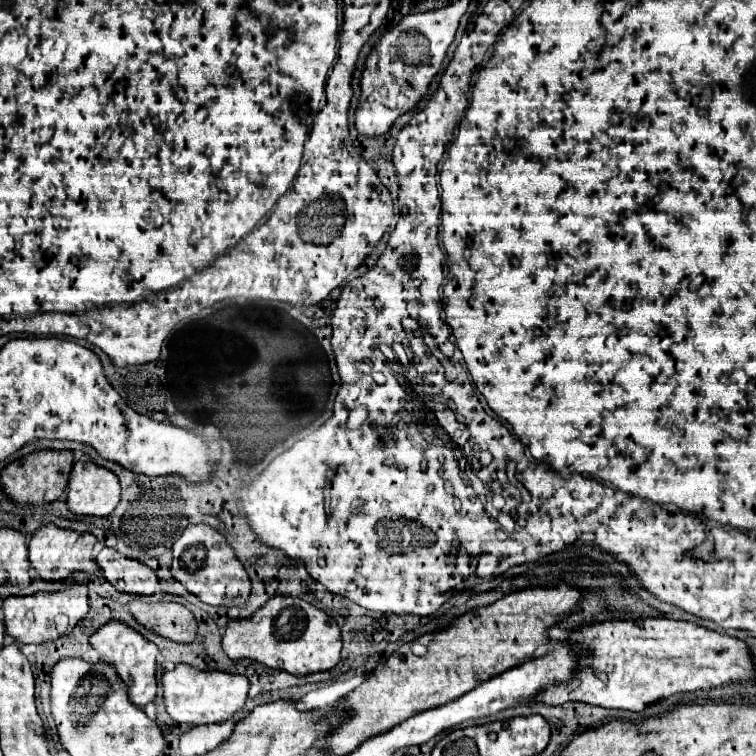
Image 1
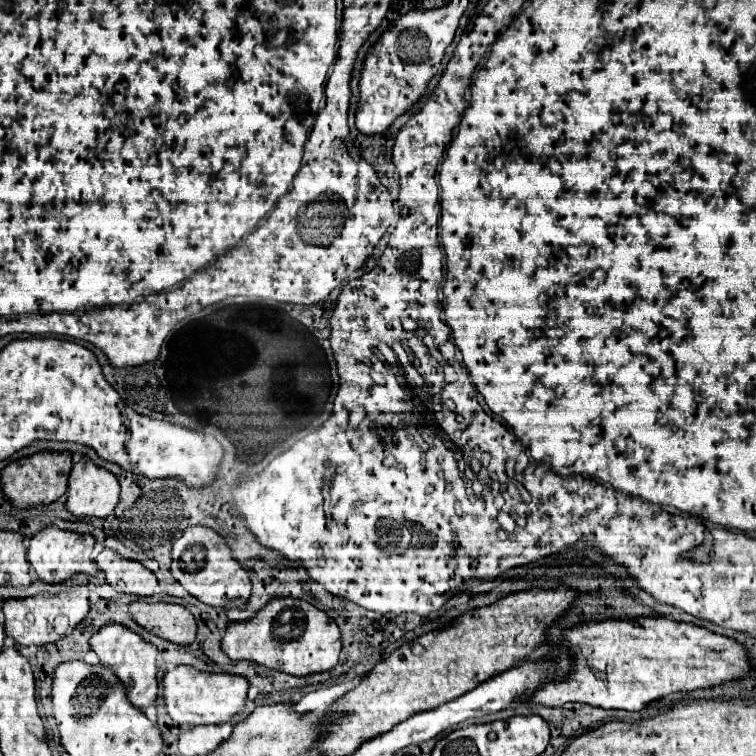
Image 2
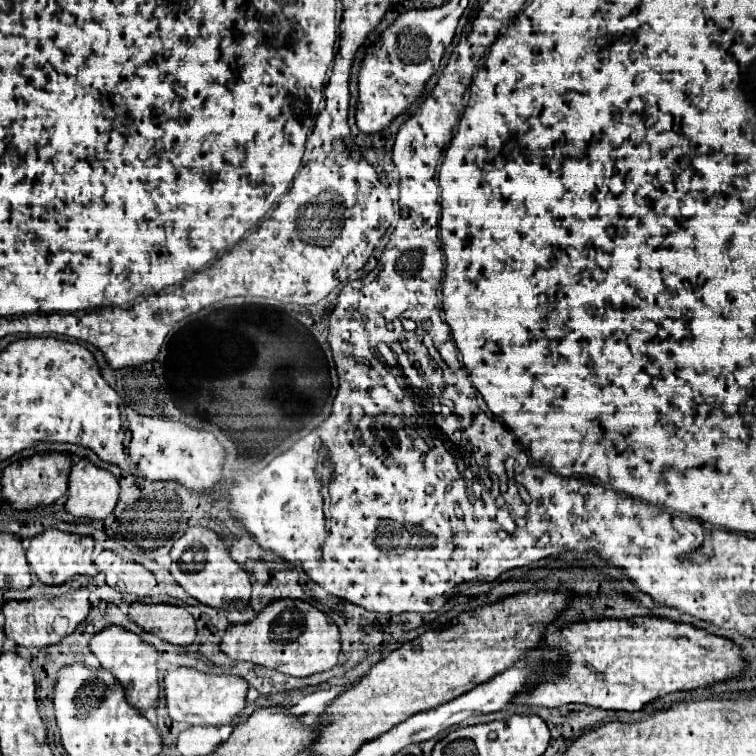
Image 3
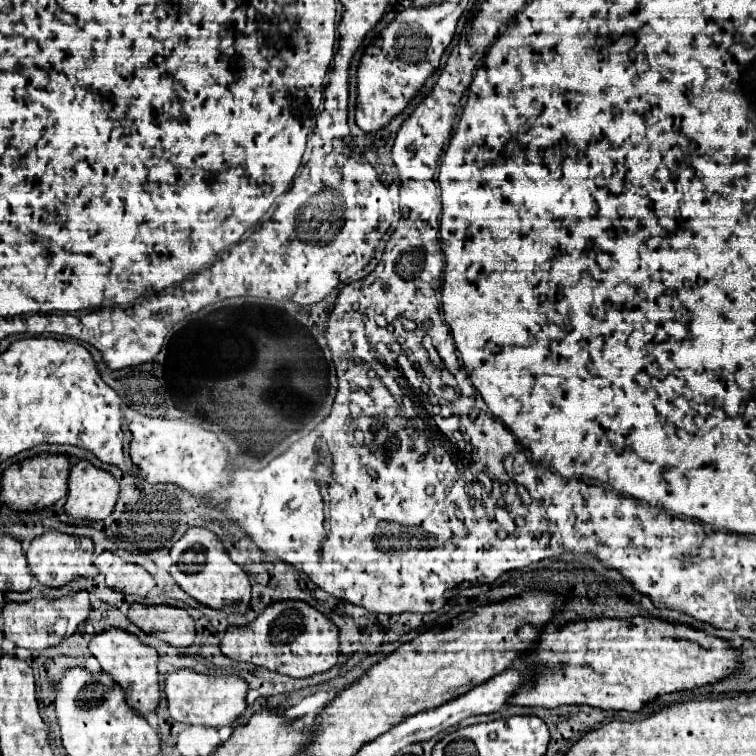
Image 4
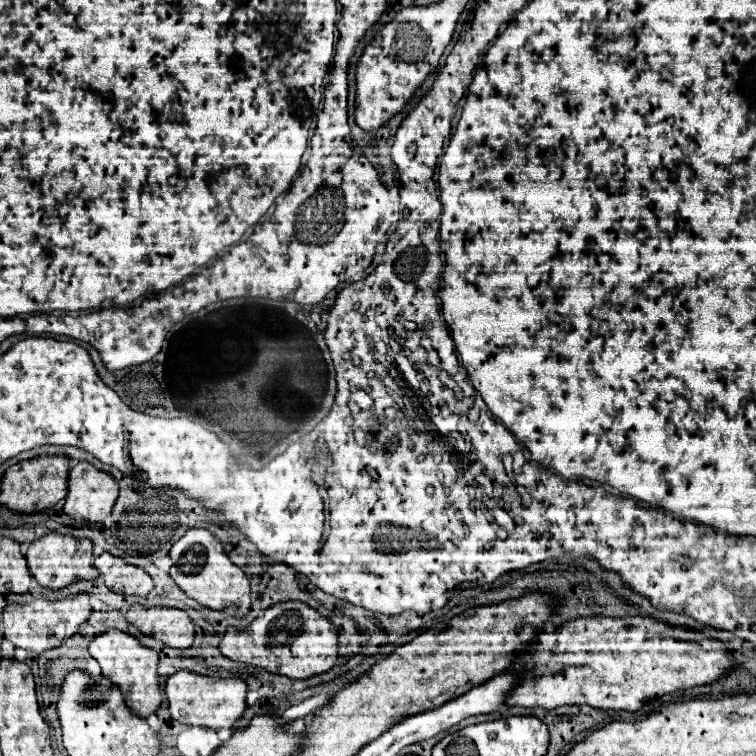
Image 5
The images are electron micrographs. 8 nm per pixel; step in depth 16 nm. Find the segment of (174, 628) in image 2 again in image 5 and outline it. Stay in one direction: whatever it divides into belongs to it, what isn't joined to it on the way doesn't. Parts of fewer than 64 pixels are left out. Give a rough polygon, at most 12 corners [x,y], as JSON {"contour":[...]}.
{"contour":[[132,606],[126,620],[170,648],[190,648],[184,610]]}

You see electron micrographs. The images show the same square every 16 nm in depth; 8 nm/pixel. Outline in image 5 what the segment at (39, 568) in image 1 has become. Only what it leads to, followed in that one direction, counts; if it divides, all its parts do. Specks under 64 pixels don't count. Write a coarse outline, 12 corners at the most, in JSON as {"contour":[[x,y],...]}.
{"contour":[[50,532],[28,546],[30,574],[62,590],[96,580],[92,542]]}

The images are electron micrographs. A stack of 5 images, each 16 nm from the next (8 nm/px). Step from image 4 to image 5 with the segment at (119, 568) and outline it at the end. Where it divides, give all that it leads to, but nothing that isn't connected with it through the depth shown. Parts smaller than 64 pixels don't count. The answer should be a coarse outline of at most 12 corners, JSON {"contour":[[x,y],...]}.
{"contour":[[107,552],[94,566],[108,590],[146,598],[154,588],[142,568]]}

